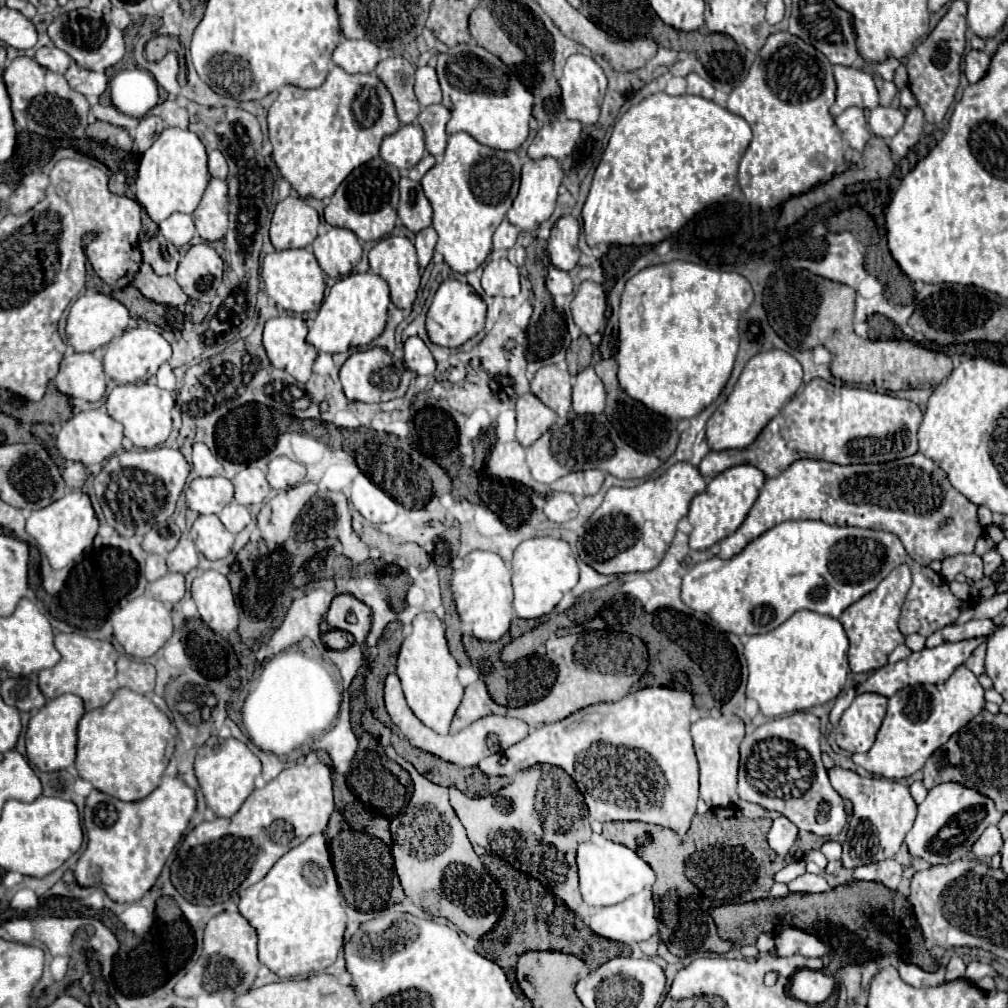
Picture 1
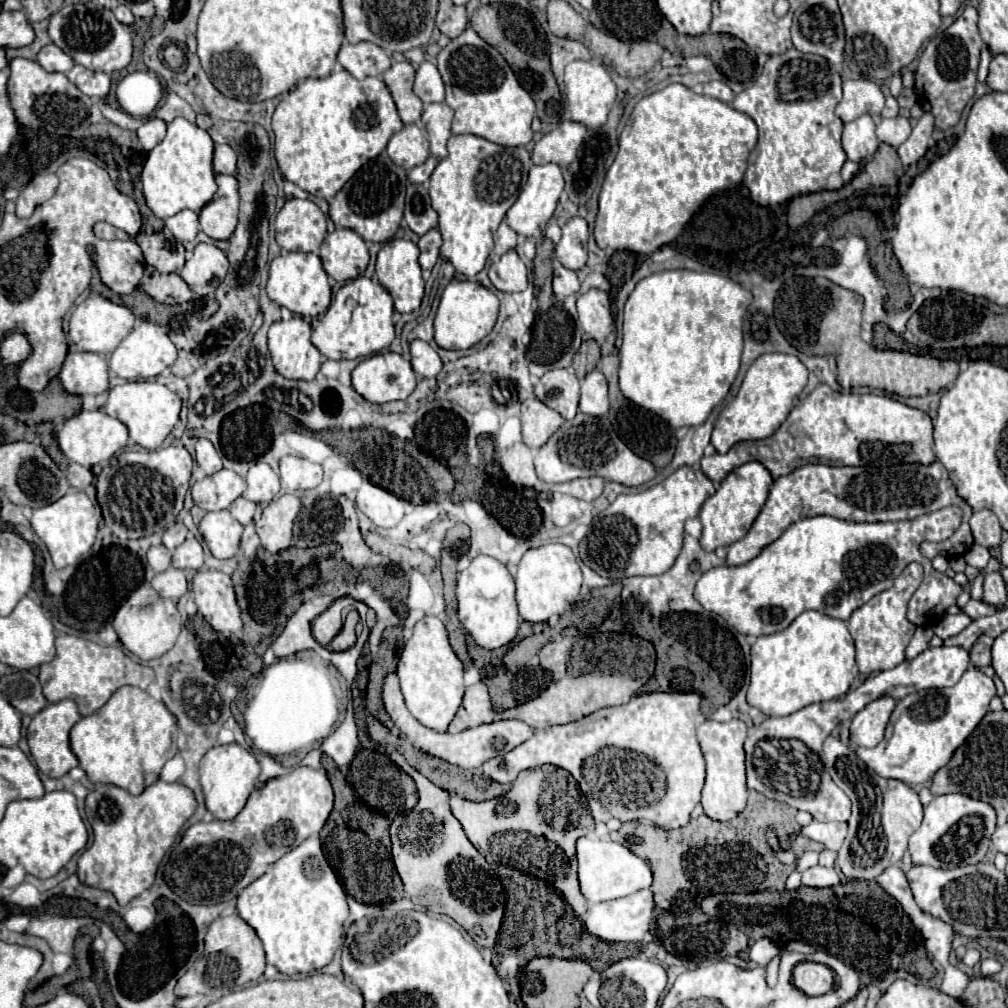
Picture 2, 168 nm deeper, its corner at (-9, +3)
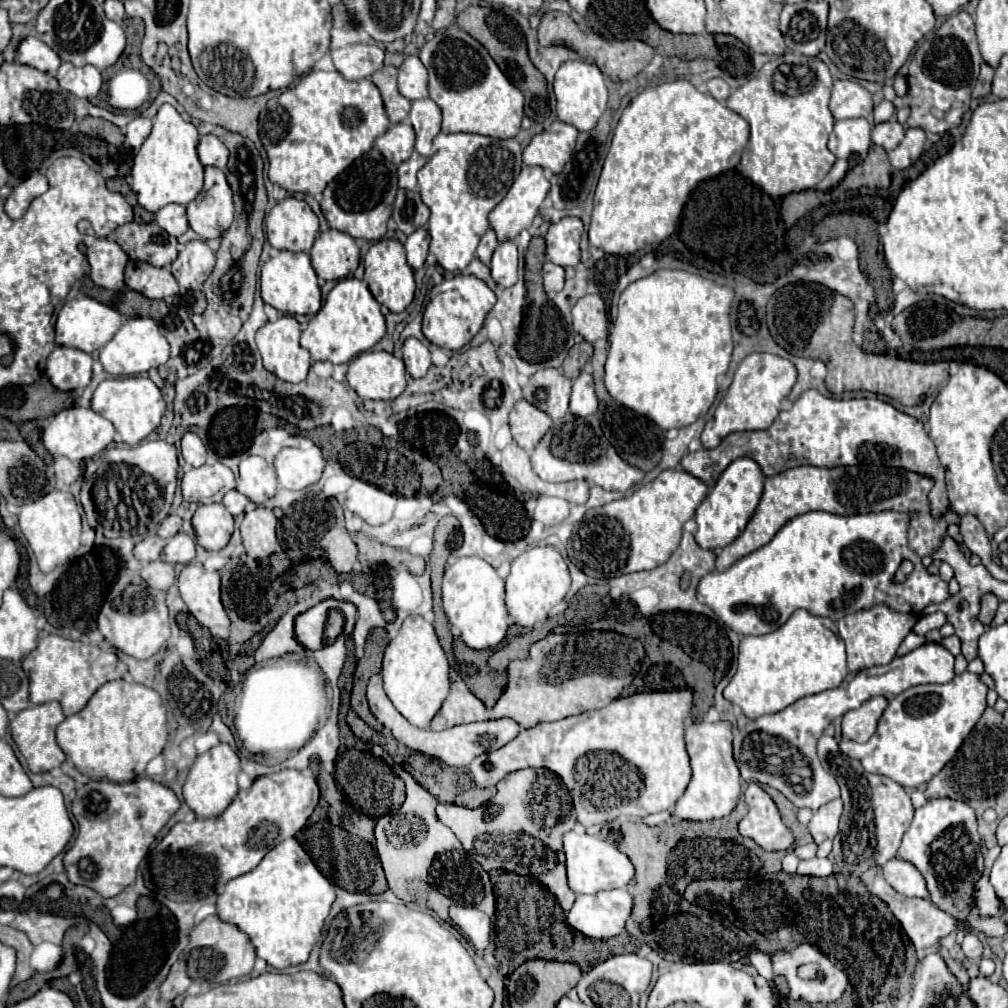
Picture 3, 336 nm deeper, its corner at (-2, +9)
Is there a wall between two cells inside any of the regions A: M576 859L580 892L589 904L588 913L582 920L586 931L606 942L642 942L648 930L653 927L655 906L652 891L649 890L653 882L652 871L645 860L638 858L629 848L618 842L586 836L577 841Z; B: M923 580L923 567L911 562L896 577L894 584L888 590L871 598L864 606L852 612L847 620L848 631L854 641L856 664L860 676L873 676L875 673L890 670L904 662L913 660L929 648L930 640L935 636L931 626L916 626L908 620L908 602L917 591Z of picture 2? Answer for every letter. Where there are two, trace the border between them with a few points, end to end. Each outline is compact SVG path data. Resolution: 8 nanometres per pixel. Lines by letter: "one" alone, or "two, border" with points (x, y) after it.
A: two, border (648, 889), (642, 888), (628, 895), (600, 901), (588, 910)
B: two, border (916, 626), (913, 635), (905, 647), (905, 658)

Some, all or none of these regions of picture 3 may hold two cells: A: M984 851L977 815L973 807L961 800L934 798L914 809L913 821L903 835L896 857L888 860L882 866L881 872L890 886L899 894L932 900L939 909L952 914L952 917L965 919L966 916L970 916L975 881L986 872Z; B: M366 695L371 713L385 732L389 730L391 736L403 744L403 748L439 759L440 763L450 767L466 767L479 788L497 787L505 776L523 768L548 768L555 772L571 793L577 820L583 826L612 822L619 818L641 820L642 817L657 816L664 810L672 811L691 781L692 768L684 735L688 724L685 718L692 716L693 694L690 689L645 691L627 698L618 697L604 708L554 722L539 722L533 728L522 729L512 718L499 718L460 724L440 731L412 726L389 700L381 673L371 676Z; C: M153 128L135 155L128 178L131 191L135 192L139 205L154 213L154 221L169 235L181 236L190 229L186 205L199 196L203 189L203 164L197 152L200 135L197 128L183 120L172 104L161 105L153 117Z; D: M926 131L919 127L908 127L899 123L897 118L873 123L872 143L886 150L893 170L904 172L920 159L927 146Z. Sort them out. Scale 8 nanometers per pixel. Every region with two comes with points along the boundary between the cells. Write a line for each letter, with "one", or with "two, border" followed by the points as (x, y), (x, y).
A: two, border (896, 857), (898, 856), (903, 860), (909, 861), (916, 867), (926, 882), (931, 899)
B: two, border (522, 729), (500, 747), (475, 757), (467, 767)
C: two, border (185, 205), (174, 202), (167, 203), (154, 213)
D: two, border (905, 126), (900, 142), (887, 152)

